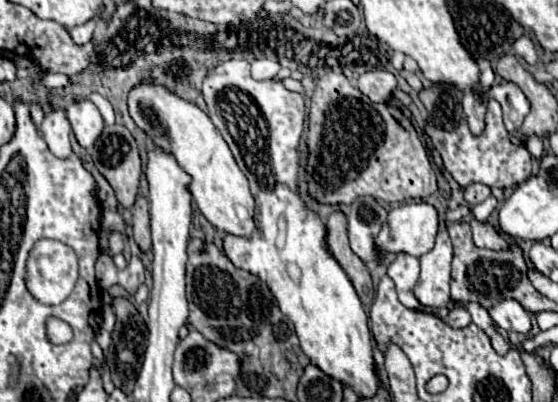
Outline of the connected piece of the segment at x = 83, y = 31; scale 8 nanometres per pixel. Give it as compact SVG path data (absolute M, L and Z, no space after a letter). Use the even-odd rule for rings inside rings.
M91 20L91 22L83 24L83 26L71 28L71 30L69 30L69 34L71 34L73 42L75 42L75 44L79 44L79 46L83 46L83 44L91 42L91 36L93 36L93 26L95 26L95 20Z

